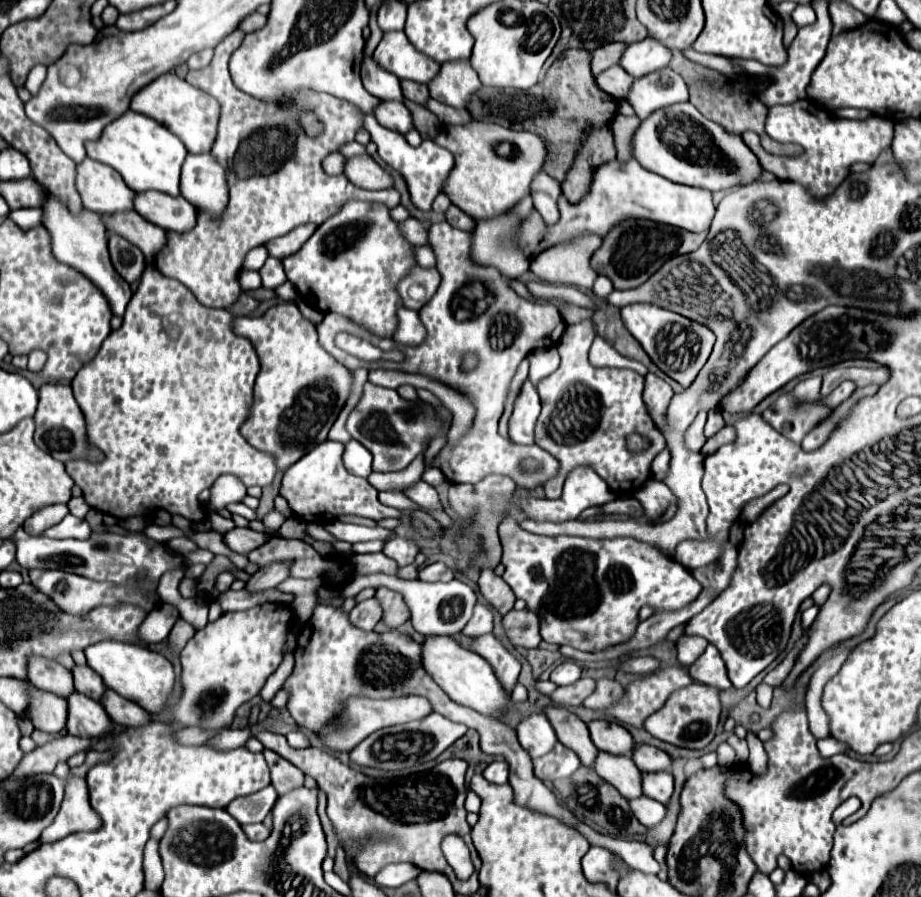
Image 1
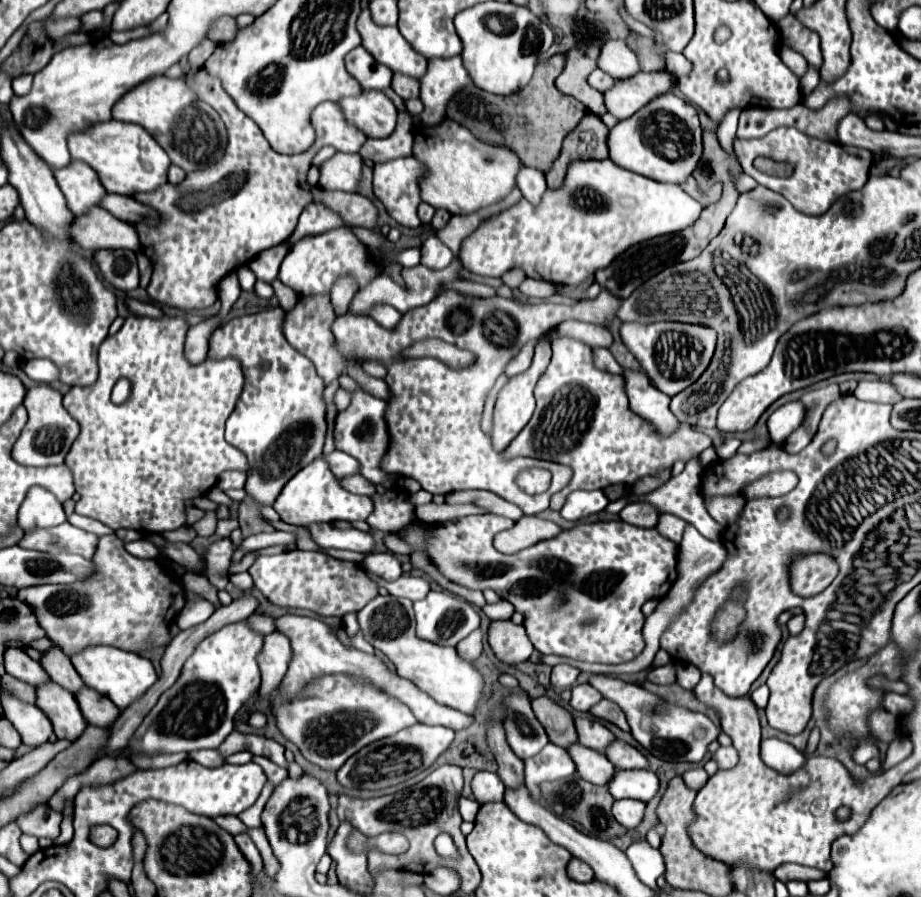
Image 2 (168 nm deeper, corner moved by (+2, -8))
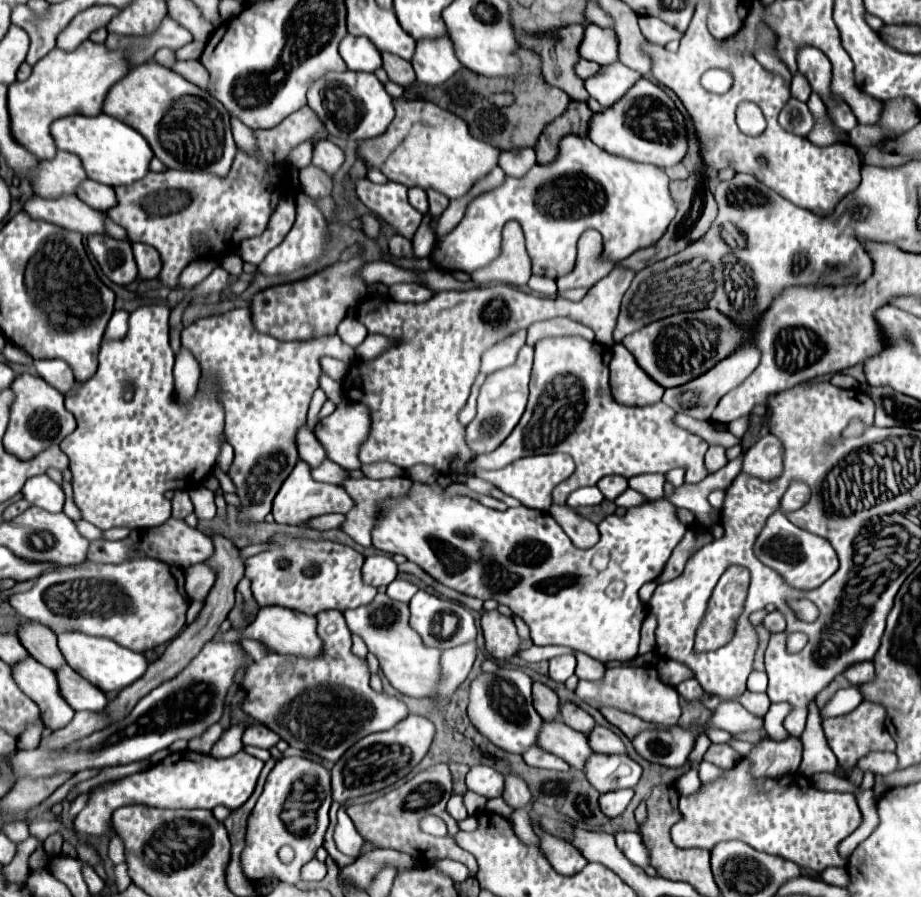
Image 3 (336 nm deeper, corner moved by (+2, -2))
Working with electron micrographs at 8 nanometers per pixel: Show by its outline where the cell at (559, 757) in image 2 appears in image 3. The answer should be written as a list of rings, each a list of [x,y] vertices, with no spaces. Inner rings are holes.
[[[533,746],[529,748],[525,754],[523,754],[523,760],[529,764],[529,766],[535,766],[535,768],[549,768],[549,770],[565,770],[569,768],[569,764],[545,750],[541,750],[539,746]]]

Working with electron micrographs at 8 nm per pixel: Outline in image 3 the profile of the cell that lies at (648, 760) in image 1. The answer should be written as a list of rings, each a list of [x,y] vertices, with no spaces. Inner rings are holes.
[[[595,726],[593,732],[587,734],[587,740],[589,740],[589,748],[593,748],[593,752],[599,752],[599,754],[625,754],[625,746],[623,746],[621,738],[605,726]]]

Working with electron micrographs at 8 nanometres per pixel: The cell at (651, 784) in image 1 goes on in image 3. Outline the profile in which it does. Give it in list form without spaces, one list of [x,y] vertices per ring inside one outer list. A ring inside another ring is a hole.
[[[589,756],[585,776],[599,792],[613,792],[621,788],[635,788],[641,778],[641,766],[629,756]]]

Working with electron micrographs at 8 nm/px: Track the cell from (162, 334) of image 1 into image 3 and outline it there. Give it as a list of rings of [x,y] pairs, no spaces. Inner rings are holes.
[[[165,304],[141,306],[131,312],[129,332],[123,340],[101,344],[95,376],[83,382],[77,394],[65,396],[65,408],[77,420],[75,432],[61,442],[61,450],[69,458],[73,502],[81,518],[99,530],[161,526],[171,518],[171,502],[165,498],[165,492],[179,488],[185,480],[205,480],[215,464],[225,424],[217,386],[207,382],[203,392],[197,392],[189,406],[179,404],[173,396],[173,362],[175,358],[169,346],[169,308]],[[127,386],[133,388],[131,402],[123,398]]]

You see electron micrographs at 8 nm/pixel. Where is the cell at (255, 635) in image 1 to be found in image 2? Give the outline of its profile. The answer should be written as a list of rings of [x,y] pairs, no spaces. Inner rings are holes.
[[[241,620],[223,626],[199,642],[177,682],[161,694],[159,702],[133,734],[129,750],[133,754],[157,754],[219,748],[233,732],[233,716],[237,710],[257,694],[261,686],[257,656],[263,650],[263,638],[265,636],[255,632],[247,620]]]

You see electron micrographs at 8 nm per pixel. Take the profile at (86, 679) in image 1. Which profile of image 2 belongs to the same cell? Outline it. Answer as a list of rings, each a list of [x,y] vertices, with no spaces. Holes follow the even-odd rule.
[[[51,648],[43,654],[41,666],[47,670],[47,674],[51,676],[51,680],[59,686],[63,686],[65,690],[69,690],[71,694],[77,694],[85,684],[81,680],[81,676],[77,674],[77,670],[73,668],[71,660],[63,654],[61,648]]]

